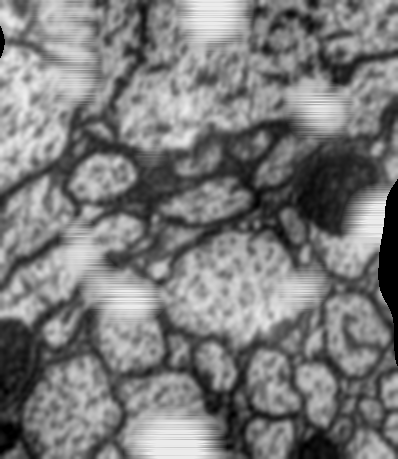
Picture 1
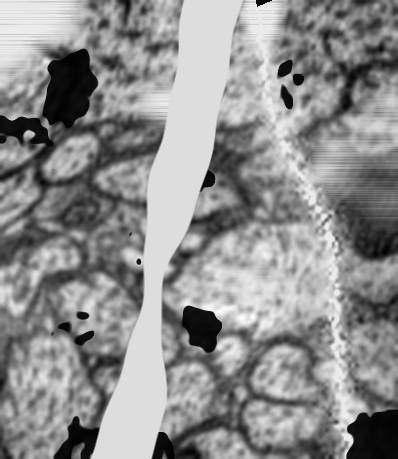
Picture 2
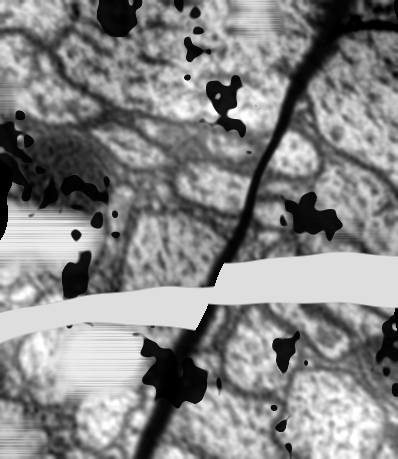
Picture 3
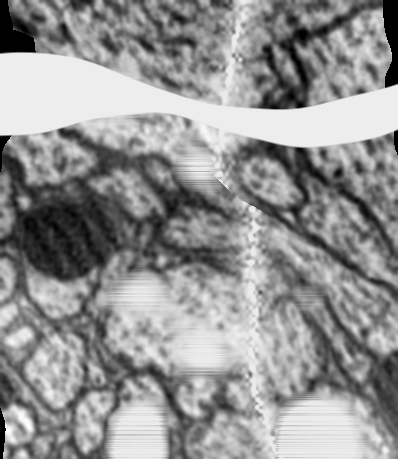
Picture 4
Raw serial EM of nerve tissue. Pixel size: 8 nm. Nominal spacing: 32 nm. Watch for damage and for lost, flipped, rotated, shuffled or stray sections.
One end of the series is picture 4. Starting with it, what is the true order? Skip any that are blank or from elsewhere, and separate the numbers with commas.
4, 1, 3, 2

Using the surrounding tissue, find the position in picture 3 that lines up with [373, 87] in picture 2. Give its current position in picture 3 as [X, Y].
[30, 55]

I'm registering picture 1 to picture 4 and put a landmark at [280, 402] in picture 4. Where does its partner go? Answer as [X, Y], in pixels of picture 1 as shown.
[127, 377]

